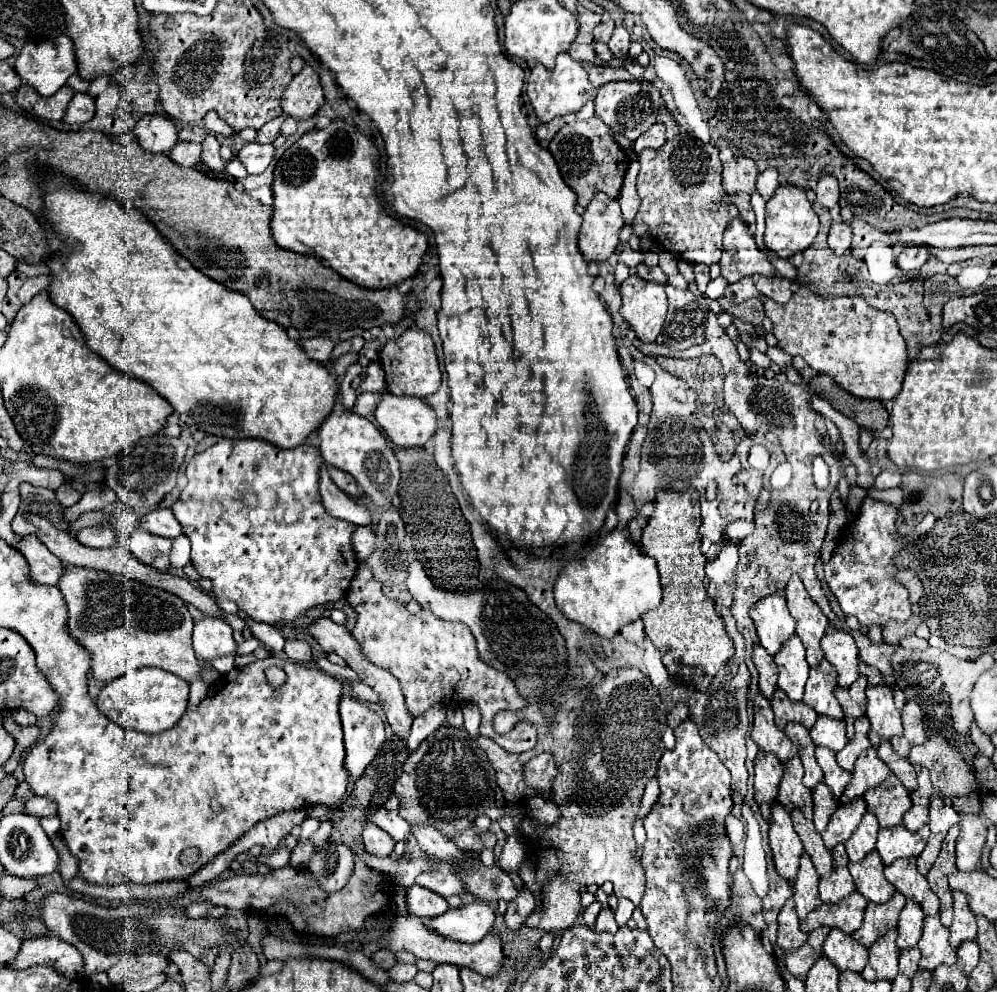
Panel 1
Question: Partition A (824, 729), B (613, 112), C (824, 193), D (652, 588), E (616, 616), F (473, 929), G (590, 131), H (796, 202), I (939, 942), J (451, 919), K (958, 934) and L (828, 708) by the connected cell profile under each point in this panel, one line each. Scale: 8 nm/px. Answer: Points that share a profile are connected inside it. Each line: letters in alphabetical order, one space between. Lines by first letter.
A
B
C
D E
F J
G
H
I
K
L

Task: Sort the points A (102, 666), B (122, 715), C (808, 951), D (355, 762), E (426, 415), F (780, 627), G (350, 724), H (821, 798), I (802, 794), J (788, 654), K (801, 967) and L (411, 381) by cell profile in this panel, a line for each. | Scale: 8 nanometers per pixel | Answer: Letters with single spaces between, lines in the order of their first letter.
A
B
C K
D G
E
F
H
I
J
L

